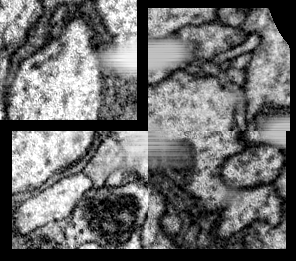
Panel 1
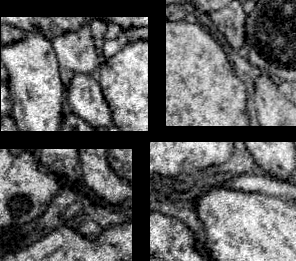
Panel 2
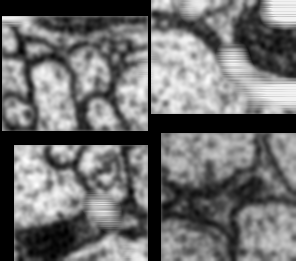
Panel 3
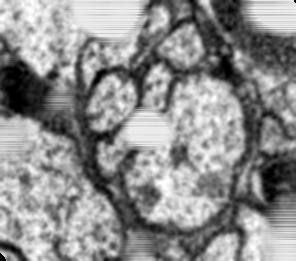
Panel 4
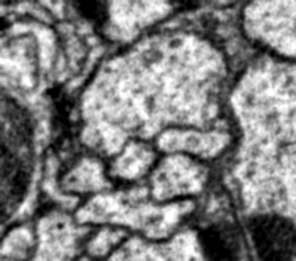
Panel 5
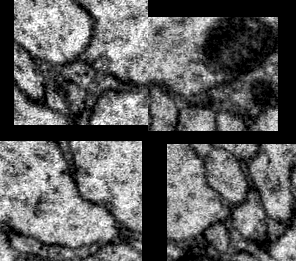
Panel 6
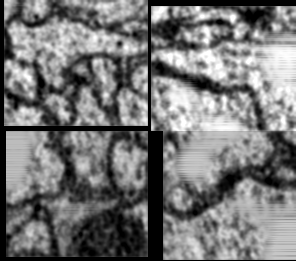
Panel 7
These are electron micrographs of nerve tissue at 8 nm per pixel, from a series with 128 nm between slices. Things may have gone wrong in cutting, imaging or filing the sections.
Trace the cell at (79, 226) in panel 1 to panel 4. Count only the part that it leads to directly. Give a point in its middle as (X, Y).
(293, 192)

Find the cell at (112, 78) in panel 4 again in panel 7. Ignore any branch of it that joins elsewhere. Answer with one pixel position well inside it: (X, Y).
(130, 167)

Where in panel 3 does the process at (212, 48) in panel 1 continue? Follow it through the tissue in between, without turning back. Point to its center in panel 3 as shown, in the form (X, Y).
(92, 72)

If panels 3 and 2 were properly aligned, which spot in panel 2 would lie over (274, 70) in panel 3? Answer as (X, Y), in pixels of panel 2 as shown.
(276, 66)

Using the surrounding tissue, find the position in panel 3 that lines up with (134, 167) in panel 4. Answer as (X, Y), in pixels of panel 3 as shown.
(175, 178)

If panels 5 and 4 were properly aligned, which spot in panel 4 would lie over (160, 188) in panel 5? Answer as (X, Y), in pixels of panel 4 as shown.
(114, 93)

